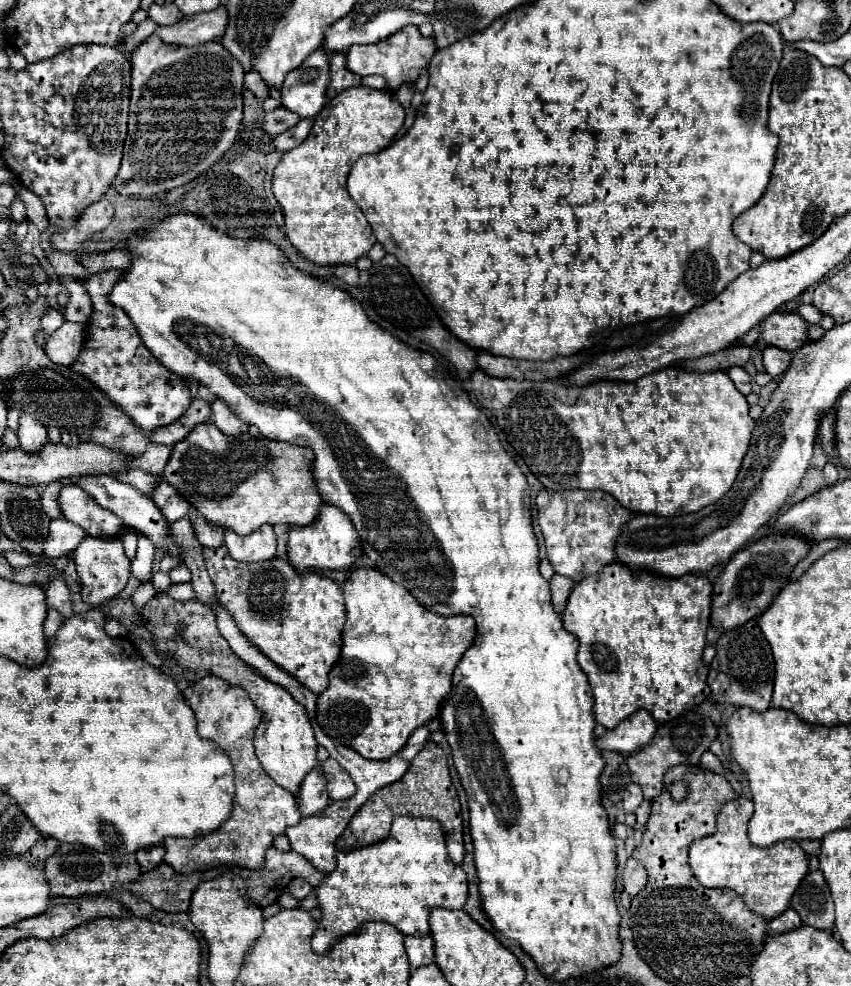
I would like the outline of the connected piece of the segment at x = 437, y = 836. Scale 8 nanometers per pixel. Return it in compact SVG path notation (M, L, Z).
M395 817L387 839L383 839L383 841L379 841L379 843L373 843L373 845L359 847L359 849L337 851L337 867L335 867L335 871L325 873L323 881L315 887L315 895L317 895L317 901L319 901L317 909L321 911L321 919L319 919L317 929L315 929L313 937L311 937L311 947L313 947L315 953L321 955L321 953L327 953L327 951L329 951L331 943L333 943L337 937L343 937L343 935L347 935L347 933L353 933L353 931L359 929L359 925L365 923L365 921L387 921L387 923L395 925L403 935L429 935L427 917L429 917L429 911L431 911L433 907L447 907L447 909L461 909L461 907L463 907L463 903L465 903L465 899L467 899L467 875L465 875L465 871L463 871L459 865L455 865L455 863L449 859L447 849L445 849L445 837L443 837L443 831L441 831L439 821L435 821L435 819L423 819L423 817L415 817L415 819L411 819L411 817Z

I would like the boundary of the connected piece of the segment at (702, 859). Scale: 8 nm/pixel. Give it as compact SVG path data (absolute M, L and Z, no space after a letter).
M747 797L723 803L715 833L691 843L689 865L703 887L733 889L755 915L775 919L789 907L791 895L809 871L809 857L797 841L779 841L771 849L755 847L747 837L747 821L751 815L753 803Z

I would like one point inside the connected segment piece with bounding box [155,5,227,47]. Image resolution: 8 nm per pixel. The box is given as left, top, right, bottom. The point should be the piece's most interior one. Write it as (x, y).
(202, 27)

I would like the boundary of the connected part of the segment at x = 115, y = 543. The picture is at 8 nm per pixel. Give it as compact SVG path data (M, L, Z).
M83 537L83 541L73 551L73 561L77 565L77 573L81 577L81 597L85 603L97 607L113 599L125 589L125 583L131 575L129 557L123 551L123 543L119 537Z

